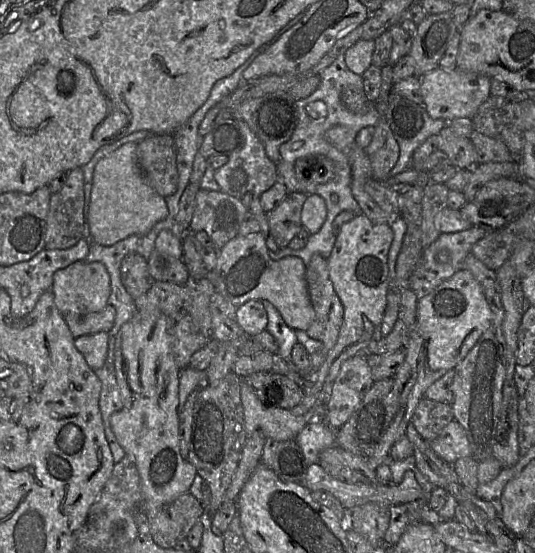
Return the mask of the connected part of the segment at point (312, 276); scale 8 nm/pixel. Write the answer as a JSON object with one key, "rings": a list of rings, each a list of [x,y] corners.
{"rings":[[[315,253],[312,255],[309,263],[305,267],[305,279],[307,282],[309,298],[315,311],[315,318],[306,330],[306,333],[309,337],[319,340],[322,343],[320,350],[309,354],[310,367],[312,371],[317,371],[325,360],[328,351],[333,347],[337,340],[339,330],[343,322],[343,305],[330,280],[327,259],[328,258],[323,257],[319,253]]]}

